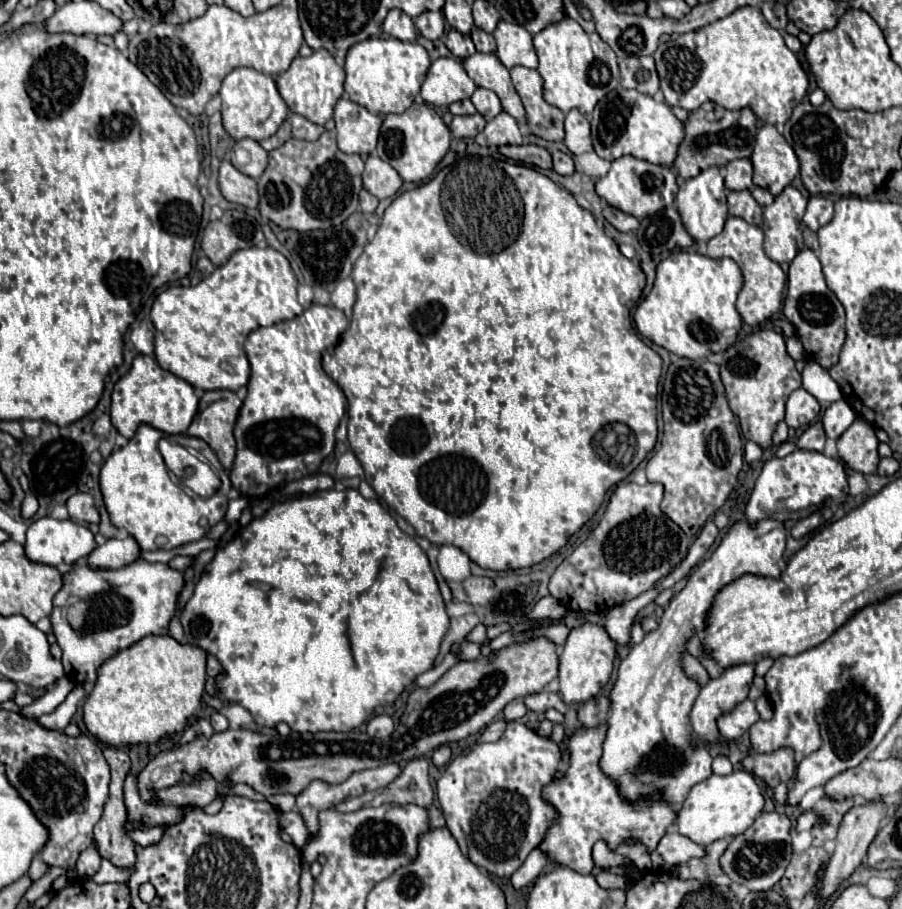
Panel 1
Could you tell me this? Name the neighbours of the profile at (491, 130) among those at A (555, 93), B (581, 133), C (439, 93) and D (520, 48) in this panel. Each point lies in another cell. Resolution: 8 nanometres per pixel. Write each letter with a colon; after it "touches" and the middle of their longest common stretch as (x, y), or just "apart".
A: apart
B: apart
C: apart
D: apart

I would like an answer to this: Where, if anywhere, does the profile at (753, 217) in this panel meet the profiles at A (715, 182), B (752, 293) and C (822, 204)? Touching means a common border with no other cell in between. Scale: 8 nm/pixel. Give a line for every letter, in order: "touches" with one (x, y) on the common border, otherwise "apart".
A: touches (727, 202)
B: touches (744, 220)
C: apart

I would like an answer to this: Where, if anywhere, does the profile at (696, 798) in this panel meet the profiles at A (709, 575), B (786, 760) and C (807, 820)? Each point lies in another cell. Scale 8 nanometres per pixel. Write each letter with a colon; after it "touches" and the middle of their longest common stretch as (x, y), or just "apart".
A: touches (692, 787)
B: touches (752, 774)
C: apart

